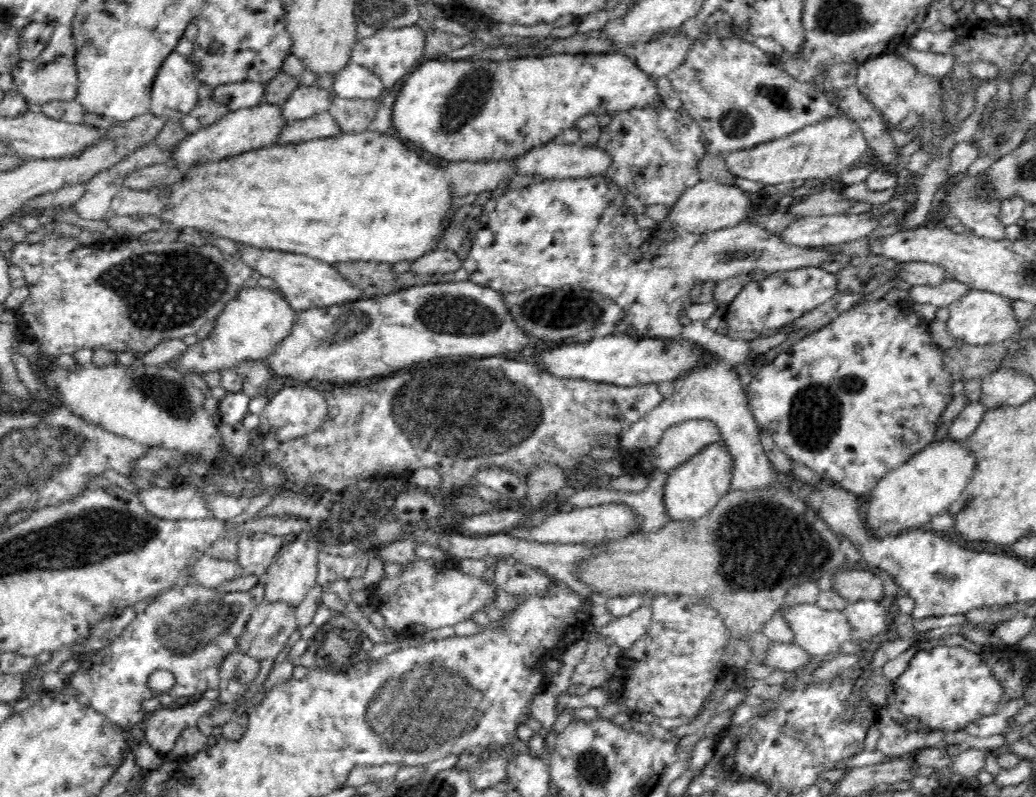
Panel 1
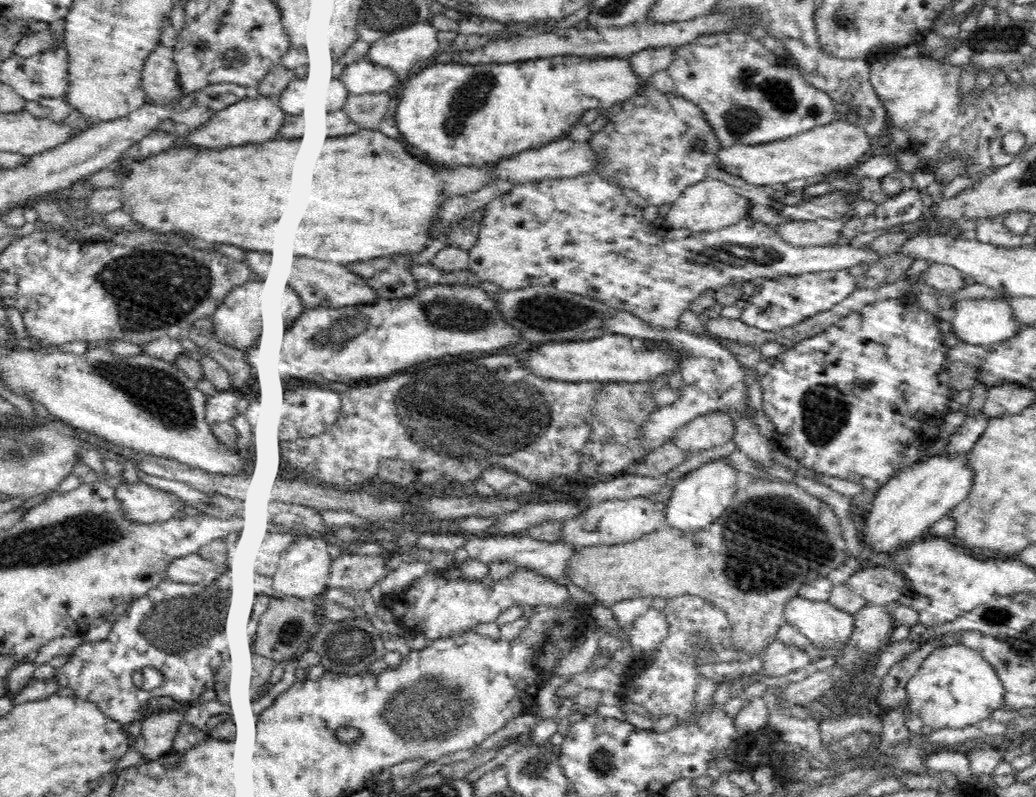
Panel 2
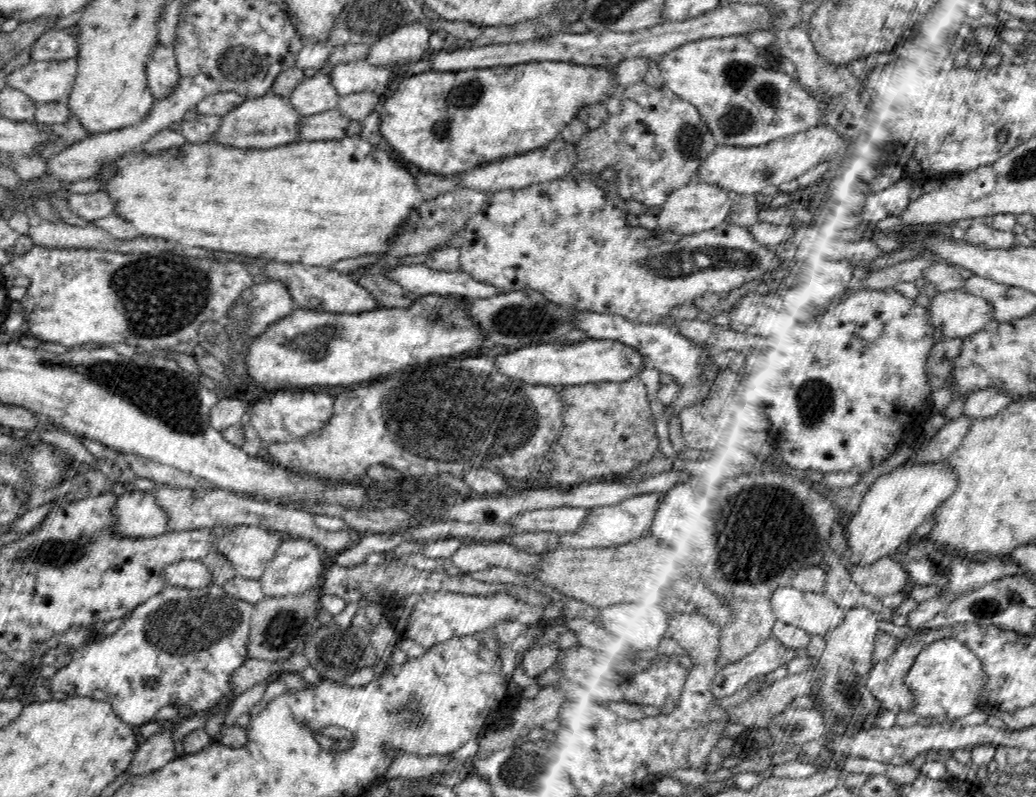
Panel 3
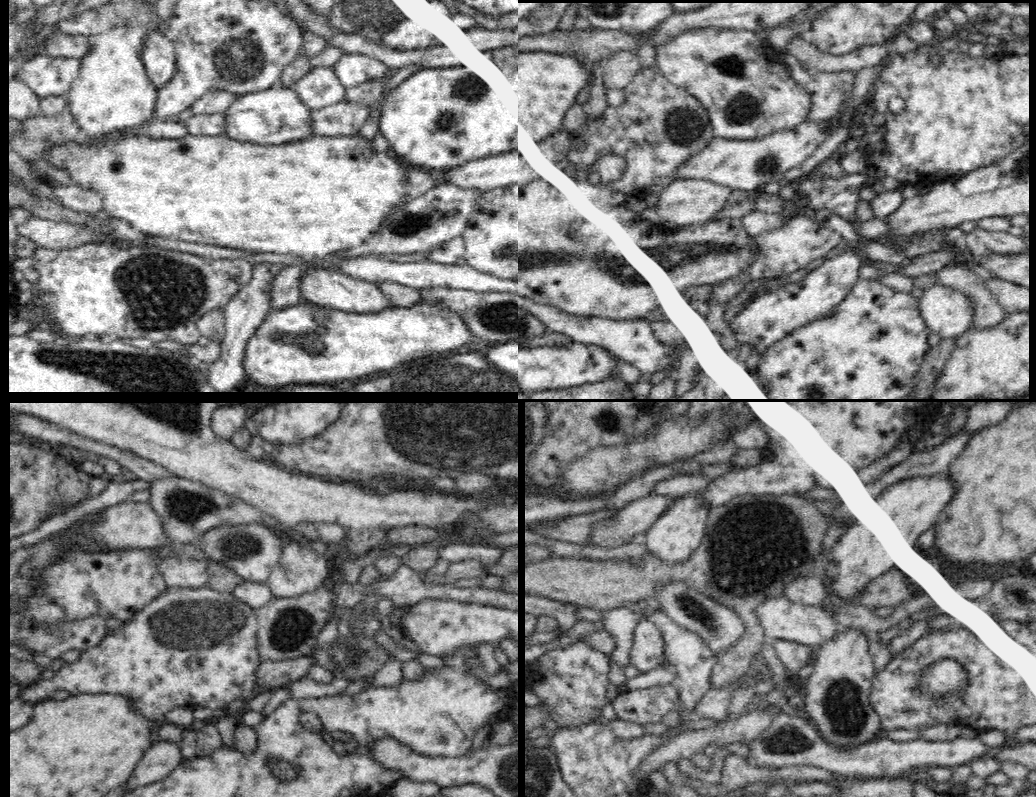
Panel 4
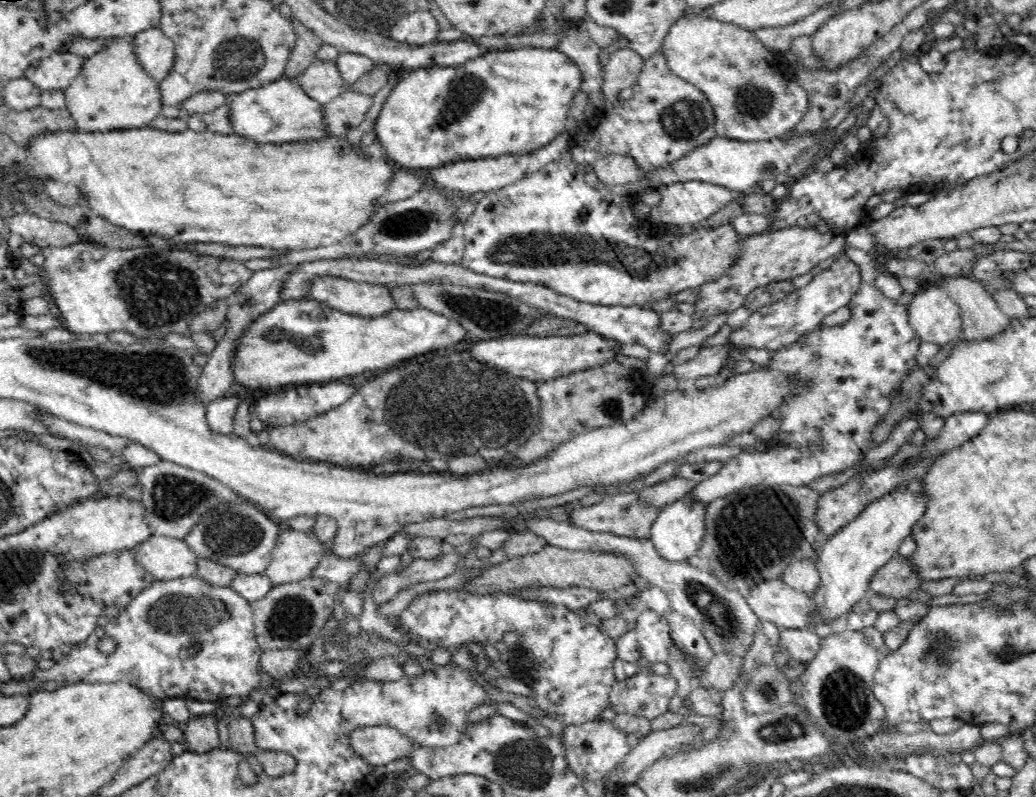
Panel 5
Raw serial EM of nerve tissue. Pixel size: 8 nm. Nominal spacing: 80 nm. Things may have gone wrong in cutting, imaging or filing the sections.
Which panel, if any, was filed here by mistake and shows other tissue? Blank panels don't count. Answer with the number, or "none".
none

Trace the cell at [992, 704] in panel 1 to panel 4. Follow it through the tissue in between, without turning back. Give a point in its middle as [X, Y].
[943, 678]

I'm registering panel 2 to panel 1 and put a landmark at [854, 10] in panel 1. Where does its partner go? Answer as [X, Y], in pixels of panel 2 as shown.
[864, 11]

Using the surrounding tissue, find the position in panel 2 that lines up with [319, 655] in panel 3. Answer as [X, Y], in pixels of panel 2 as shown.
[330, 651]

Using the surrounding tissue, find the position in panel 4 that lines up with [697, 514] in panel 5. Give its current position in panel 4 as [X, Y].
[692, 527]

